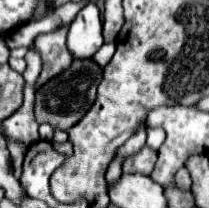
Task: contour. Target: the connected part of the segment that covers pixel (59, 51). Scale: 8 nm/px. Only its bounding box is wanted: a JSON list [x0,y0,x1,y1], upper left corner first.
[34,28,72,88]

